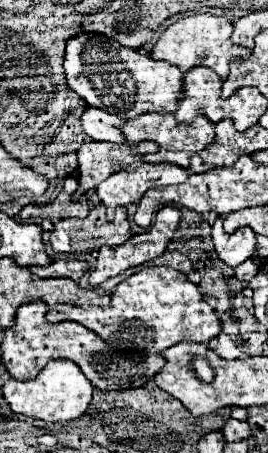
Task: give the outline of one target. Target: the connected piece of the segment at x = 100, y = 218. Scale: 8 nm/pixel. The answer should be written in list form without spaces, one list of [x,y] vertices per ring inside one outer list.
[[[97,205],[85,219],[63,219],[51,233],[51,247],[55,253],[85,253],[103,245],[121,245],[131,237],[127,211],[123,223],[109,223],[105,207]]]

